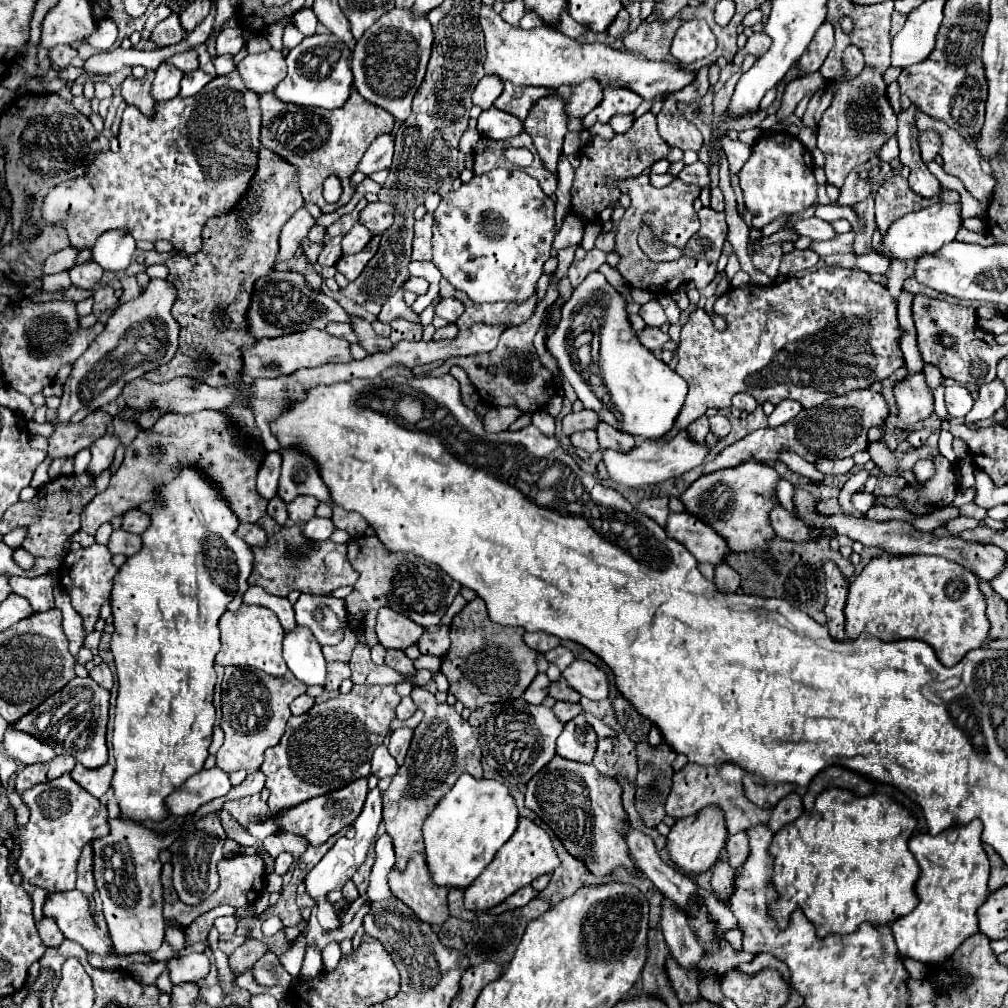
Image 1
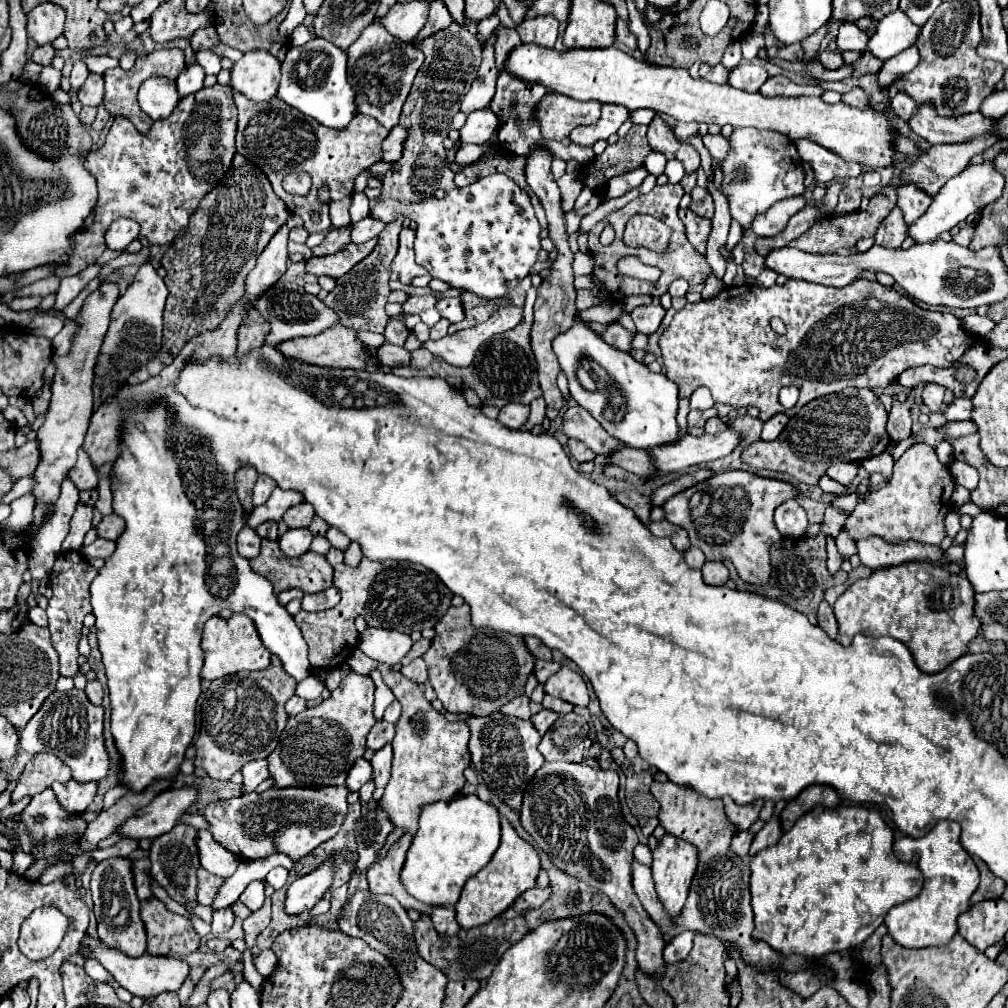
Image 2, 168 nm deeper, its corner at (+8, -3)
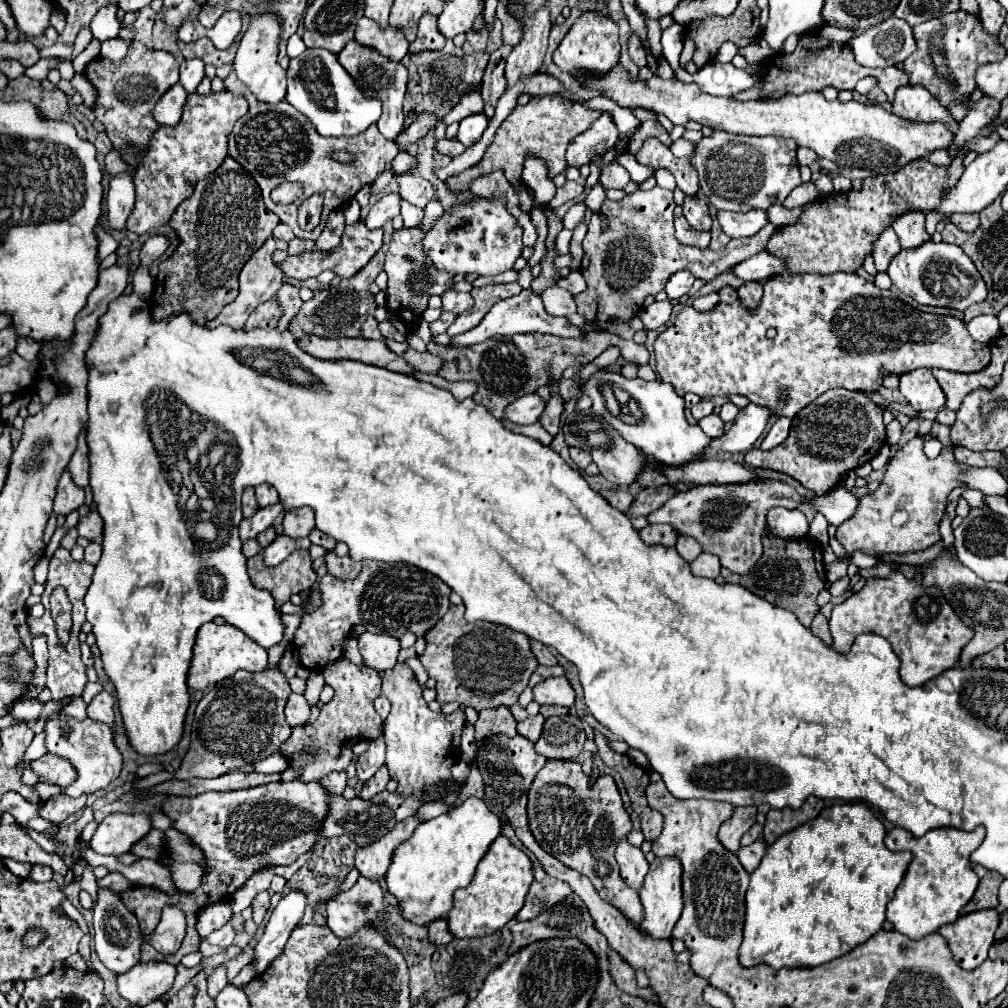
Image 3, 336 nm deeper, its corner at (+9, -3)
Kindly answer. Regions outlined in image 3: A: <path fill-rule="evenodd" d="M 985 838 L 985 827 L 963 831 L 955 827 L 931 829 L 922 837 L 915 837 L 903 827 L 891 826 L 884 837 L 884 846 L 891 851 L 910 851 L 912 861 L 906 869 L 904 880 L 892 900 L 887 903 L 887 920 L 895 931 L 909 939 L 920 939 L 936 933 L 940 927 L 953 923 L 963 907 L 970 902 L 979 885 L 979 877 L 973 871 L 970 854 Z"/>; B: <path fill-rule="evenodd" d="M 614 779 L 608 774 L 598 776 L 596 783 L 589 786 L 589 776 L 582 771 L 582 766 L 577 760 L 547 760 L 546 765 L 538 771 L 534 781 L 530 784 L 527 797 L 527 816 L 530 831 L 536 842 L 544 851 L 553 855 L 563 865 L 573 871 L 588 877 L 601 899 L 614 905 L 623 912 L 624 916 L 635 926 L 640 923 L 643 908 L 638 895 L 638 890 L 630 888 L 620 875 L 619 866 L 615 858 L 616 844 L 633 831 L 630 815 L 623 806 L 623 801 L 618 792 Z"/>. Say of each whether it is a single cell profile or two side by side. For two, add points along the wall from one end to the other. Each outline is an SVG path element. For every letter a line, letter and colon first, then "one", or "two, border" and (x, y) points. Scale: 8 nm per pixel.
A: one
B: one

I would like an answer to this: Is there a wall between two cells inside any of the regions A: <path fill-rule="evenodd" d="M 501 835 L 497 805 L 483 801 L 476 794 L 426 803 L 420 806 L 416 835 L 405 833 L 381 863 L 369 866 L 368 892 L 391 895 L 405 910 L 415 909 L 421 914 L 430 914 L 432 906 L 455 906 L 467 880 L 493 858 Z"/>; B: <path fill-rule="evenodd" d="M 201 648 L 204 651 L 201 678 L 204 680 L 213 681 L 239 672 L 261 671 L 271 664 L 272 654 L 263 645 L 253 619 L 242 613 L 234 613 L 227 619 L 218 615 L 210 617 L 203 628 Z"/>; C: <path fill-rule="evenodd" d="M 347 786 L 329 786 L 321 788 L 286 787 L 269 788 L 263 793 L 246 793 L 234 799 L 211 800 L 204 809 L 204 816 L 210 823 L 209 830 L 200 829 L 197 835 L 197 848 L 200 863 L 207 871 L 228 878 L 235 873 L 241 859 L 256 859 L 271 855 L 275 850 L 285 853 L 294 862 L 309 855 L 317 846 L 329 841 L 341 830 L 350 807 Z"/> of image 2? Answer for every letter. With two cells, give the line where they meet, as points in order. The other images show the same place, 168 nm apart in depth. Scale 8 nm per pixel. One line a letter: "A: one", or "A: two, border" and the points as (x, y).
A: two, border (413, 836), (399, 873), (400, 882), (418, 901), (425, 902), (431, 906)
B: one
C: two, border (209, 829), (212, 836), (218, 842), (240, 859)

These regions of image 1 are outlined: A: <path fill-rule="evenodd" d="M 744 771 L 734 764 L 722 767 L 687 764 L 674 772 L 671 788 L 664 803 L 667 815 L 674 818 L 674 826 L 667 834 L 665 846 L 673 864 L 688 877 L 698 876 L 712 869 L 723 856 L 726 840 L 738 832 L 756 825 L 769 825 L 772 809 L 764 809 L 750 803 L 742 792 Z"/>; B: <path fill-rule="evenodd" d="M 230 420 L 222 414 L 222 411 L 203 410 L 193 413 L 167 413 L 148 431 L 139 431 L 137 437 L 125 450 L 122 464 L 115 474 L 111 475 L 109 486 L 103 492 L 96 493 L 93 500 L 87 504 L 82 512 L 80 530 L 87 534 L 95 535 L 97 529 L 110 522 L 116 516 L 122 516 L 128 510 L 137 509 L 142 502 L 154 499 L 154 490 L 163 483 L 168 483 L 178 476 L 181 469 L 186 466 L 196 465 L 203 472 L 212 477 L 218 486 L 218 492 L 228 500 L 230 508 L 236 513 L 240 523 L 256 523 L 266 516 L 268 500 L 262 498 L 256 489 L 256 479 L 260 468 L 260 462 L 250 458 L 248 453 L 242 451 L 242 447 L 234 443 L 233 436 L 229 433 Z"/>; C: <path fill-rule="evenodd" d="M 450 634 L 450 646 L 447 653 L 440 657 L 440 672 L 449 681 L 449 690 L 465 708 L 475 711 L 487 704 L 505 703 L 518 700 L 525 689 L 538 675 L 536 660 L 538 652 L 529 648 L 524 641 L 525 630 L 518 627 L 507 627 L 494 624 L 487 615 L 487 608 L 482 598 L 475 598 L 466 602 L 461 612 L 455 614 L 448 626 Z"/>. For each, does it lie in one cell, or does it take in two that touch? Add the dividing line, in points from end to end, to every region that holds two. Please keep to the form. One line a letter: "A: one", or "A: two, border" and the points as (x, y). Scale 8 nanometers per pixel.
A: two, border (676, 820), (695, 814), (707, 806), (714, 806), (724, 817), (727, 839)
B: one
C: one

